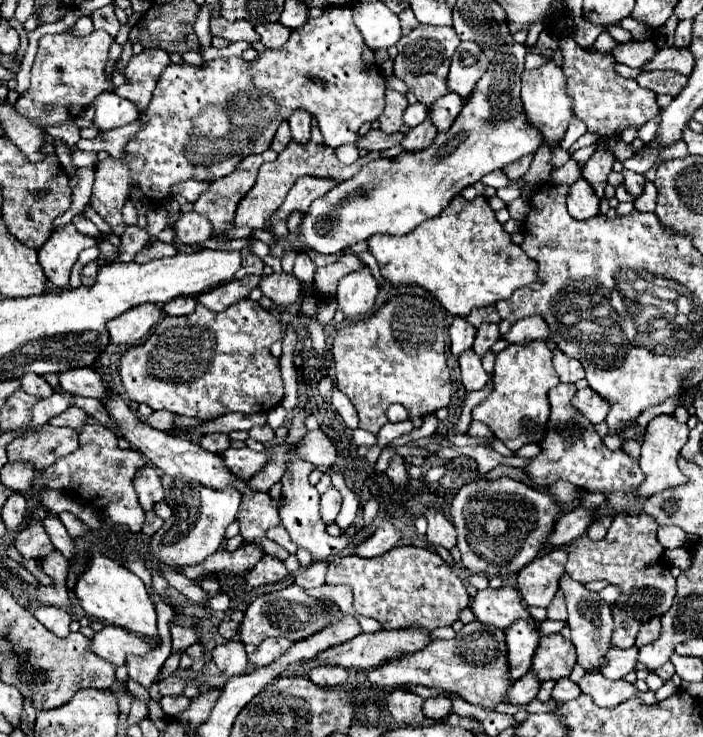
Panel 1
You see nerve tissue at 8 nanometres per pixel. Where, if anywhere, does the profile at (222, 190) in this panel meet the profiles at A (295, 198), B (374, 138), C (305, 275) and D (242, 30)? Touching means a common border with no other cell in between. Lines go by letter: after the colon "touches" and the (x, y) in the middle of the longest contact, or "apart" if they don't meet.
A: apart
B: apart
C: apart
D: apart

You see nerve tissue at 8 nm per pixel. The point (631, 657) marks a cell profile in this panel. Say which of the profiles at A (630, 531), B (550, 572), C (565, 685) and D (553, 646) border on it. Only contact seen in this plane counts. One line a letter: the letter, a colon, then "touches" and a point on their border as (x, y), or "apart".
A: touches (622, 647)
B: apart
C: apart
D: apart

